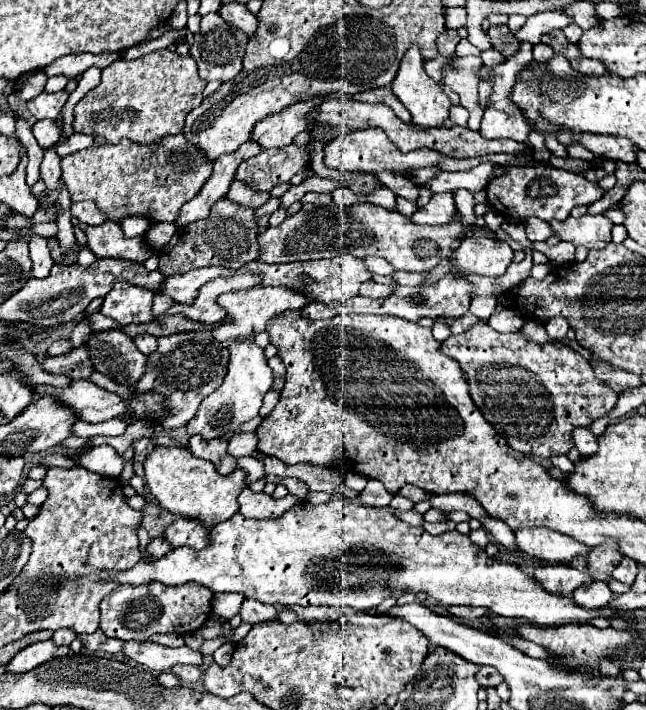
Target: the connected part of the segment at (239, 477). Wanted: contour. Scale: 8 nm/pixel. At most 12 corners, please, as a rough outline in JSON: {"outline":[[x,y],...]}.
{"outline":[[155,447],[149,493],[215,527],[239,511],[247,471],[217,475],[187,449]]}

